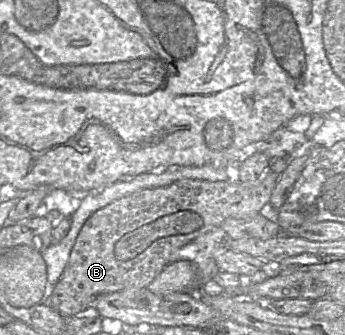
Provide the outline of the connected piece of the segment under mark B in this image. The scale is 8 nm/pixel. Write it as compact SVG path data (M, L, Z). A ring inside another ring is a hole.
M287 158L273 160L270 172L256 184L183 179L167 186L140 190L111 202L85 221L59 280L50 291L48 289L48 295L41 303L64 318L70 318L90 307L101 294L146 288L170 263L170 257L184 245L220 227L227 218L239 219L260 213L262 207L269 203L272 191L288 162Z

